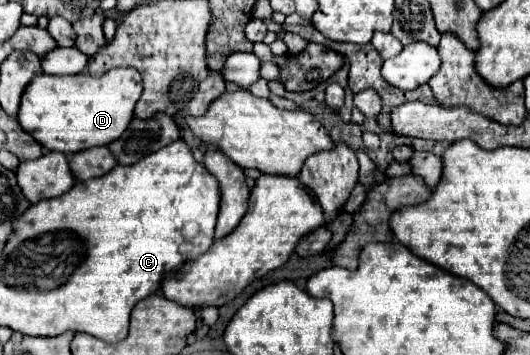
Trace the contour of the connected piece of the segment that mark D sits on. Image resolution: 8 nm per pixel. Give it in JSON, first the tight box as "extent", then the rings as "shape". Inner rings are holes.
{"extent":[19,67,141,155],"shape":[[[119,67],[111,69],[109,73],[103,73],[101,77],[93,77],[89,73],[79,73],[79,75],[37,75],[33,81],[25,87],[23,97],[21,97],[21,107],[19,107],[19,125],[43,147],[49,151],[61,151],[65,155],[99,147],[99,145],[109,145],[111,141],[119,139],[127,125],[133,119],[133,109],[137,99],[141,97],[141,75],[137,69],[131,67]]]}

